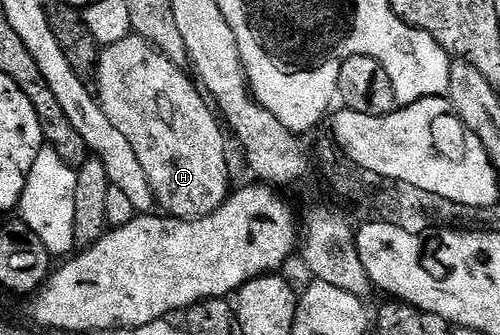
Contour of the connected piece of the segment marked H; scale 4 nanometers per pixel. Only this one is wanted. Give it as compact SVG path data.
M130 36L100 51L95 94L111 124L115 124L115 128L127 136L131 148L135 148L135 156L139 164L143 164L147 180L151 180L157 206L166 215L175 218L202 218L215 212L215 208L223 205L231 193L229 158L225 155L225 138L221 135L223 126L214 107L207 101L198 83L192 77L189 79L185 72L147 40Z

